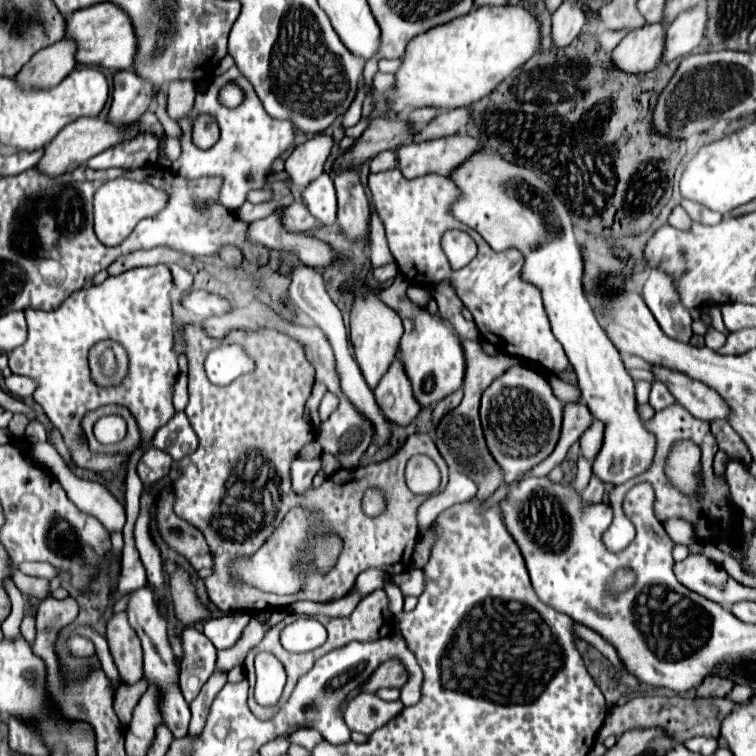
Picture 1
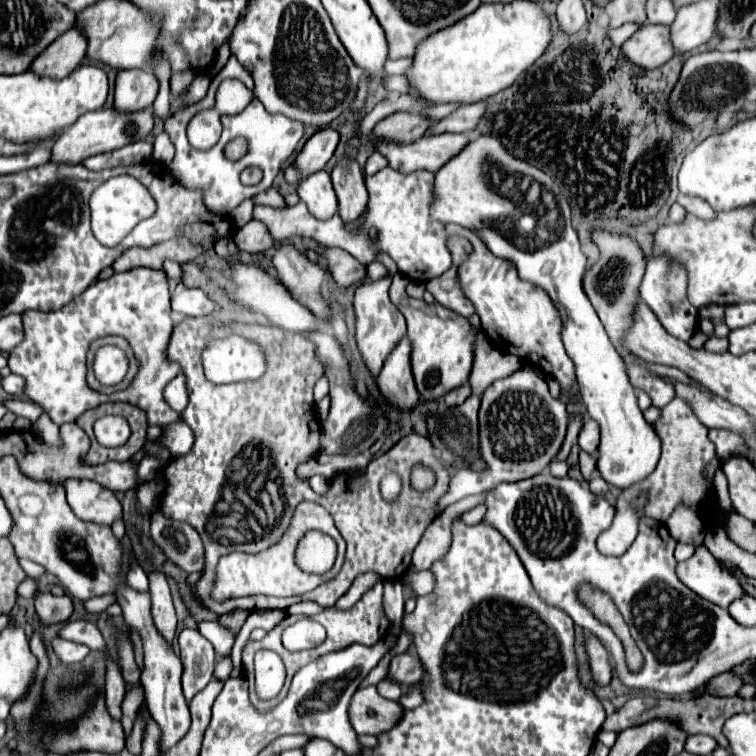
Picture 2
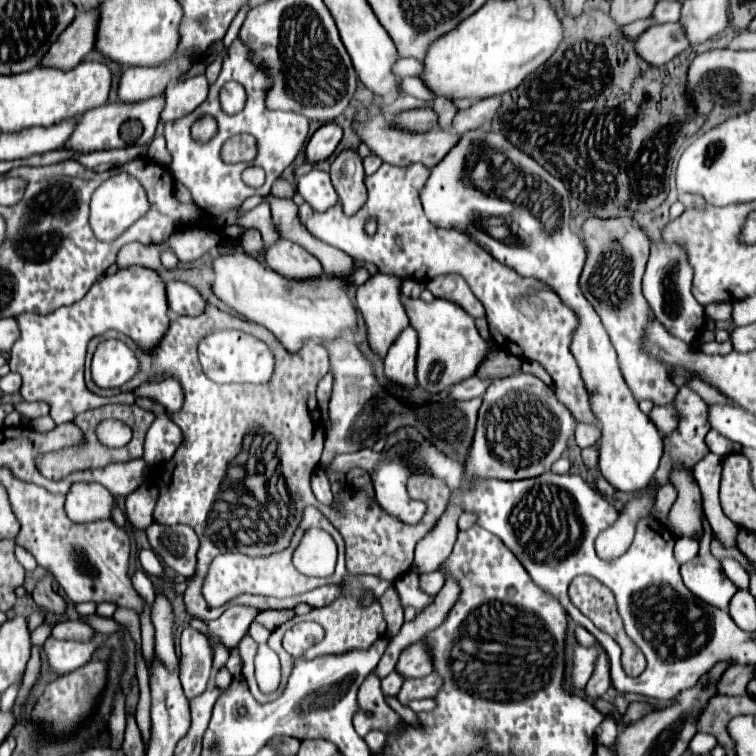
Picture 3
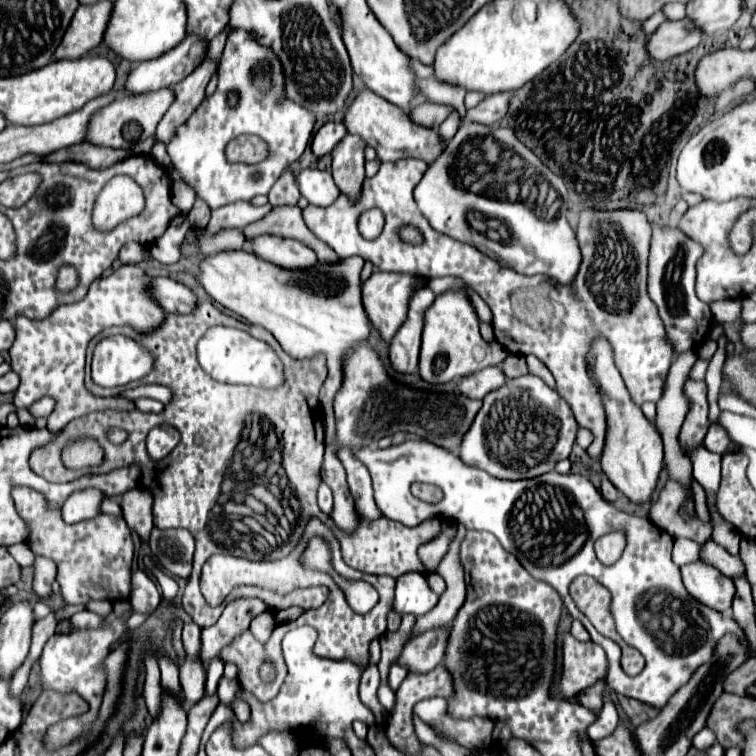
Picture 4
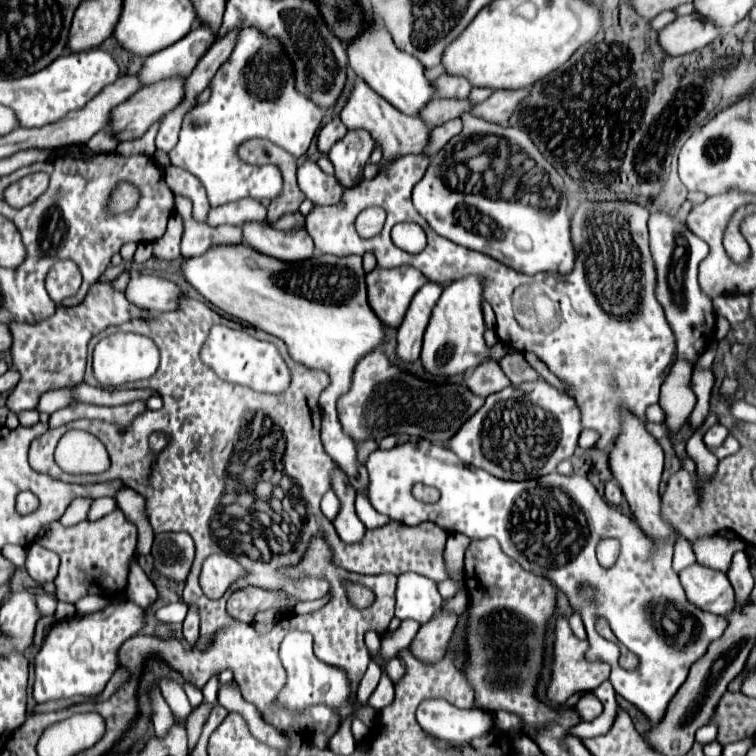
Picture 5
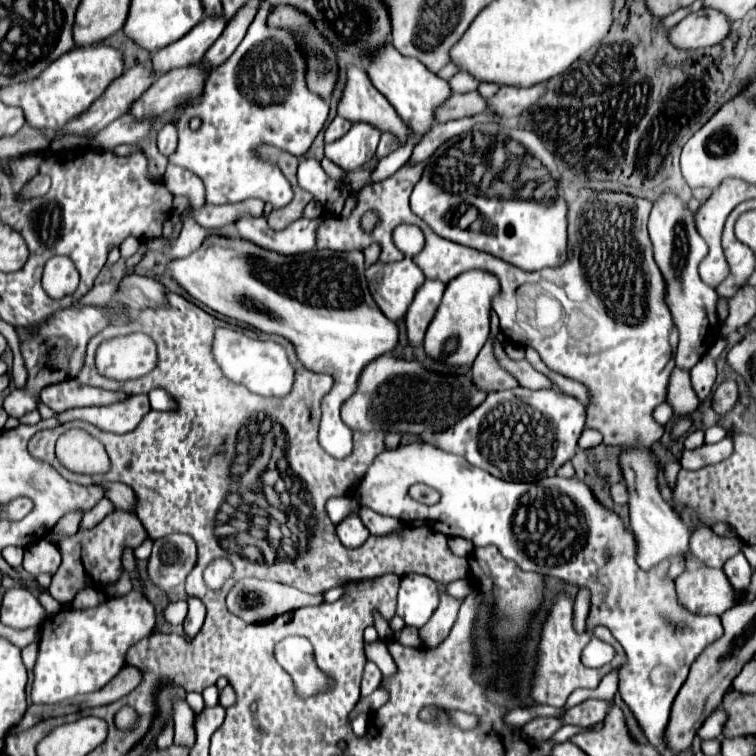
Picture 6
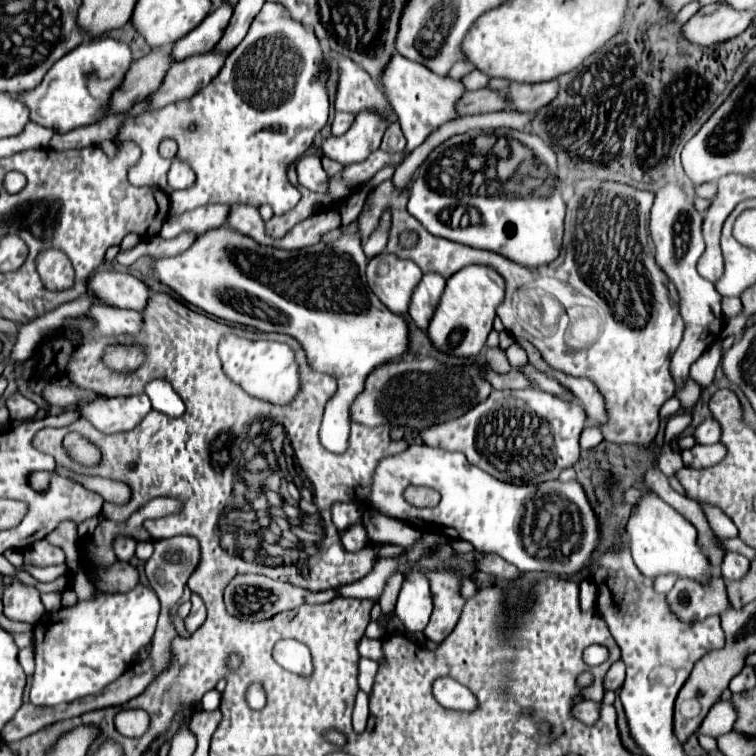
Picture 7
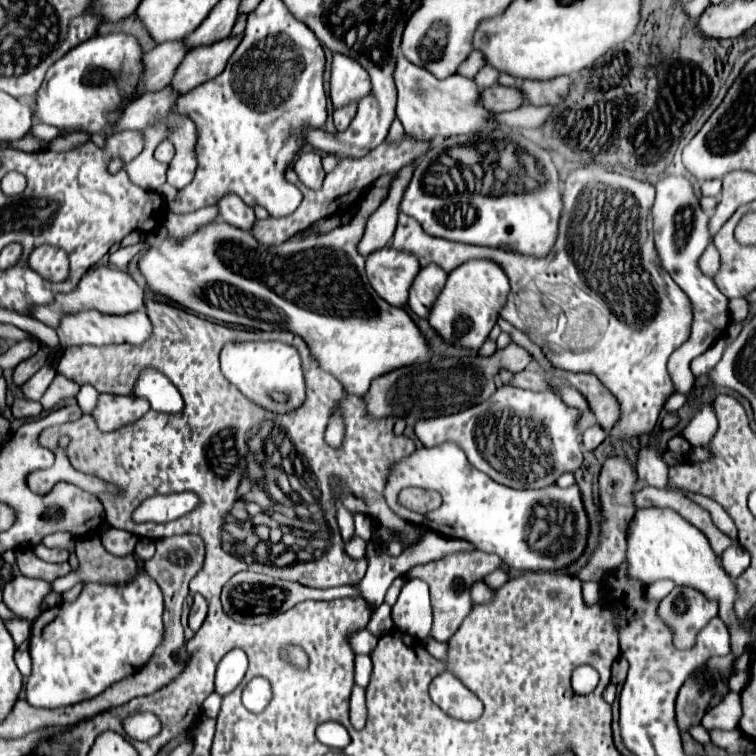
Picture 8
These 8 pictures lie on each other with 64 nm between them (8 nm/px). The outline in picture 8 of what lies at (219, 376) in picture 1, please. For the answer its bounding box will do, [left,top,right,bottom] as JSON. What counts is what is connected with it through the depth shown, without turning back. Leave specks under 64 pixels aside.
[220,342,306,412]

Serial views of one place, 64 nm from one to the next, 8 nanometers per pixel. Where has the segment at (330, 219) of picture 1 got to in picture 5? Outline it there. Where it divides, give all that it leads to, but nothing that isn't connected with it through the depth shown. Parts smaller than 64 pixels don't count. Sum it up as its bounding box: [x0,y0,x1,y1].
[298,162,344,206]

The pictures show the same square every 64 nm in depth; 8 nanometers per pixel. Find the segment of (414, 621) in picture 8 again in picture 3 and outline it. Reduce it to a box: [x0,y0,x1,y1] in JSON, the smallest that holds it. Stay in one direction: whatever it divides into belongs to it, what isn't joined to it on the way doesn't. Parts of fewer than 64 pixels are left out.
[394,570,432,610]

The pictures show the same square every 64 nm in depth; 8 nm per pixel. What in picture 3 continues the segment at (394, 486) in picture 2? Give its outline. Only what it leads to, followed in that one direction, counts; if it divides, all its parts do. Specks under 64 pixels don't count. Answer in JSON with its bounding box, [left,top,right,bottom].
[374,460,426,524]

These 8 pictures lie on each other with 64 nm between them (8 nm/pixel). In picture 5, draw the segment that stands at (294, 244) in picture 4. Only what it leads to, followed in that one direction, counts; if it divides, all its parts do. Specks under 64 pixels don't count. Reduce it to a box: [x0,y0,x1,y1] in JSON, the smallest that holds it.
[242,222,314,262]

